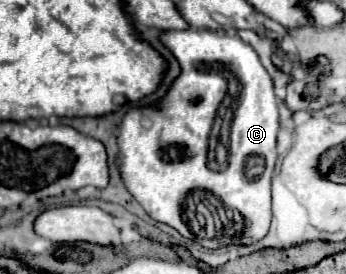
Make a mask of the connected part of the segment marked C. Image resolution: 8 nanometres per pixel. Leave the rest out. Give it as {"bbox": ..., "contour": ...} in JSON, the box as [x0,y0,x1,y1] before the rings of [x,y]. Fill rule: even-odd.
{"bbox":[117,28,279,249],"contour":[[[193,28],[165,30],[165,32],[161,32],[159,40],[165,44],[165,48],[179,62],[181,74],[167,88],[163,98],[149,104],[147,108],[145,106],[133,106],[123,116],[123,120],[119,124],[119,136],[117,136],[117,146],[119,146],[117,170],[119,170],[119,176],[125,184],[125,188],[131,192],[131,196],[143,206],[143,210],[153,220],[171,226],[185,238],[194,237],[199,244],[207,249],[218,249],[220,243],[216,239],[193,236],[189,225],[185,224],[183,218],[181,218],[181,202],[185,200],[187,192],[197,190],[197,188],[213,192],[225,204],[225,208],[239,210],[239,214],[245,220],[245,232],[241,236],[241,242],[245,242],[245,244],[257,242],[267,234],[269,222],[271,222],[271,172],[273,172],[275,160],[277,160],[277,132],[279,132],[279,112],[277,112],[277,104],[275,104],[273,80],[267,74],[267,70],[263,68],[263,64],[259,62],[257,52],[247,42],[243,42],[237,36],[237,32],[227,34],[227,32],[217,32],[217,30],[193,30]],[[205,64],[211,66],[211,72],[203,70]],[[229,74],[233,74],[239,80],[241,94],[239,94],[239,104],[237,104],[237,110],[235,110],[233,122],[231,122],[229,166],[225,166],[221,170],[213,170],[213,168],[209,168],[209,158],[207,158],[207,154],[209,154],[209,134],[211,134],[211,128],[213,128],[213,118],[217,114],[217,108],[219,108],[221,100],[225,98],[225,94],[229,90]],[[169,146],[183,146],[185,150],[179,158],[165,160],[163,150],[169,148]],[[251,156],[259,156],[259,158],[265,160],[265,170],[259,176],[257,174],[249,176],[247,170],[245,170],[247,160]]]}

